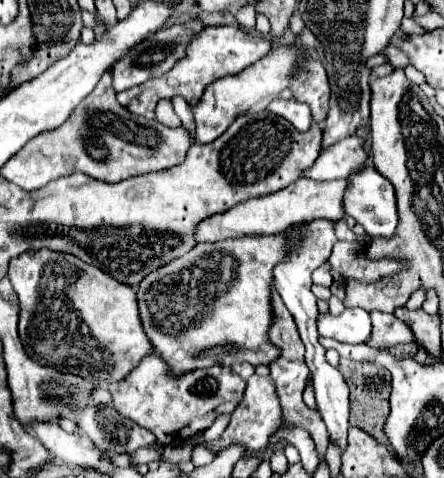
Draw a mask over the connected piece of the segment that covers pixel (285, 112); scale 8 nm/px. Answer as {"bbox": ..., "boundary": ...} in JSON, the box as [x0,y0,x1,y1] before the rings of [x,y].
{"bbox":[268,99,312,131],"boundary":[[[274,99],[268,105],[270,113],[278,113],[284,119],[288,119],[298,131],[308,131],[312,125],[312,117],[310,117],[310,109],[304,103],[298,103],[296,99],[284,101],[284,99]]]}

